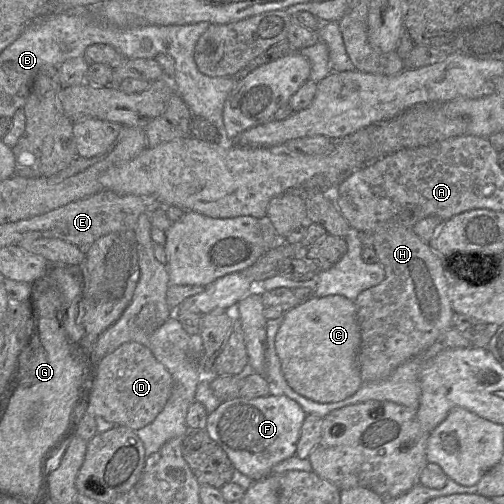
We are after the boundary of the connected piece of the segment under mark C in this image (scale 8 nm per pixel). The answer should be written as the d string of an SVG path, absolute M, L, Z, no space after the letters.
M341 296L312 297L284 312L275 336L282 375L298 394L319 403L342 401L362 385L357 355L361 343L354 301Z

